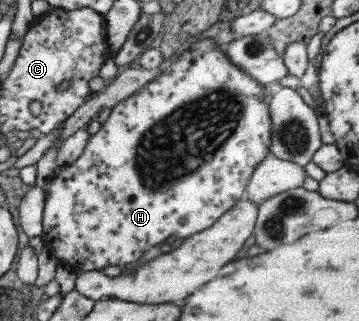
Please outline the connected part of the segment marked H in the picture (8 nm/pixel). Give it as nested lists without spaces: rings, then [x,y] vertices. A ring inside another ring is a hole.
[[[205,38],[192,44],[170,65],[168,71],[162,72],[156,79],[140,88],[134,95],[118,102],[111,110],[108,119],[100,130],[90,136],[84,153],[72,165],[58,168],[56,175],[45,189],[45,206],[43,209],[43,241],[47,251],[58,263],[64,263],[74,273],[99,271],[108,265],[126,268],[152,247],[173,239],[188,239],[211,225],[214,225],[231,207],[245,197],[246,186],[250,181],[254,168],[260,165],[271,152],[273,125],[269,112],[269,104],[264,98],[263,86],[256,78],[242,71],[226,55],[223,48],[216,46],[211,38]]]

